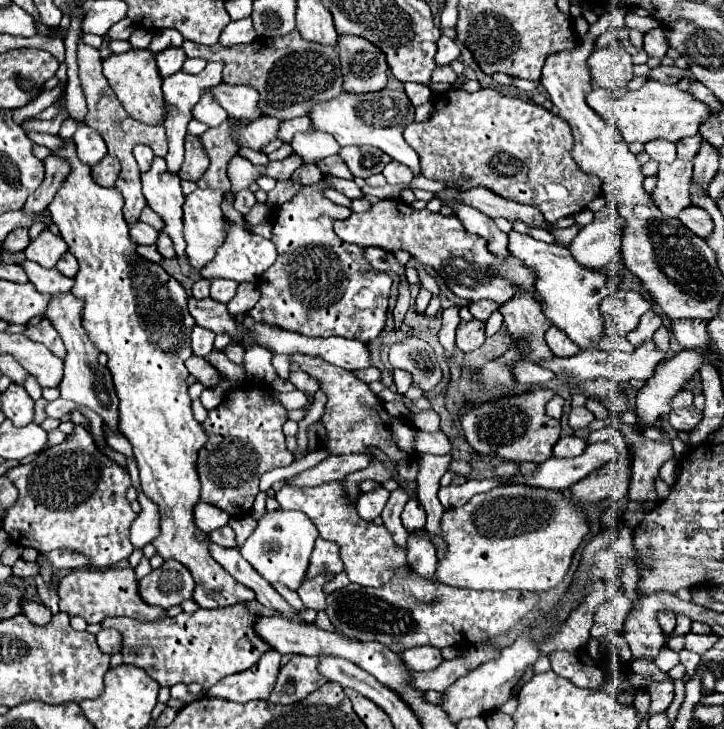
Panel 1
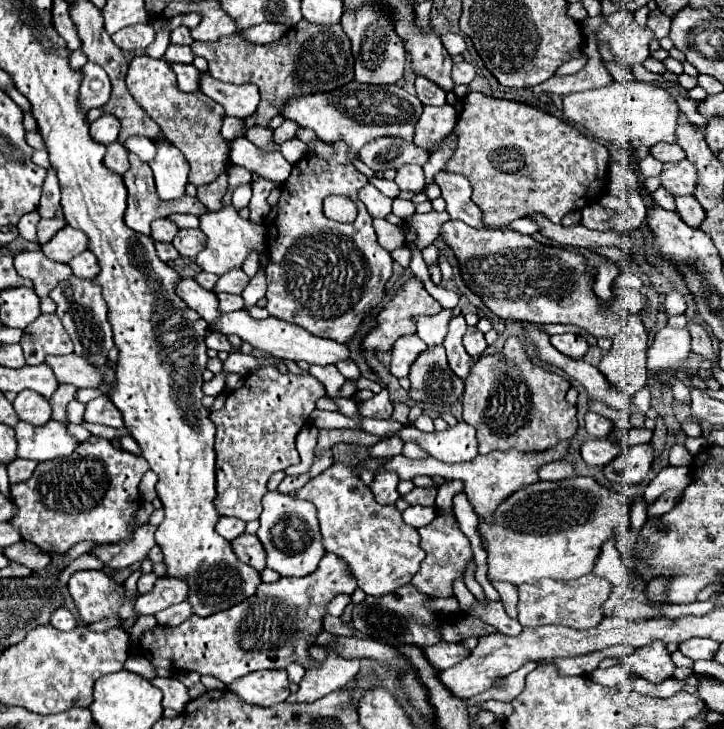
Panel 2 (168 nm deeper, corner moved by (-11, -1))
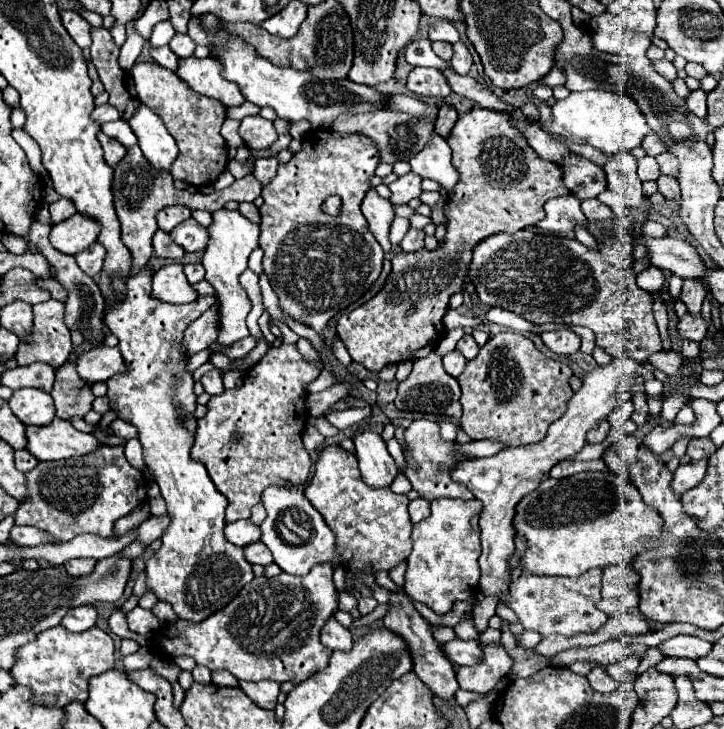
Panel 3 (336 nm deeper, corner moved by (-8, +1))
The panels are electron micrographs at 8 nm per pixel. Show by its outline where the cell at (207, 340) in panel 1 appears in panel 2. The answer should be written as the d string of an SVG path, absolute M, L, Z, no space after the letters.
M211 331L211 333L207 335L205 343L207 343L209 349L215 349L215 351L227 351L227 353L233 351L231 345L229 345L229 341L227 341L227 337L221 335L221 333L215 333L215 331Z

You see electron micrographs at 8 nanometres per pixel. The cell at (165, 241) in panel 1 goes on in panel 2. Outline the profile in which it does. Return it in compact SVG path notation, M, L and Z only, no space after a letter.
M181 229L173 239L173 247L183 257L195 257L205 247L205 235L199 229Z

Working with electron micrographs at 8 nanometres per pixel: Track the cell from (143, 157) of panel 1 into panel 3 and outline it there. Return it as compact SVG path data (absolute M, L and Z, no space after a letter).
M124 119L114 121L114 123L108 123L108 125L102 125L102 131L104 131L108 137L120 141L126 149L128 149L128 147L134 147L134 145L138 143L136 137L134 137L134 133L132 133L132 129L130 129L130 125L128 125Z

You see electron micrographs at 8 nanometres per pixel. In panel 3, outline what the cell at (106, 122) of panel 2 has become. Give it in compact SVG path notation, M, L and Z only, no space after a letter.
M104 103L104 105L94 107L94 111L90 113L90 117L94 121L98 121L98 123L108 123L108 121L118 121L120 119L120 113L110 103Z

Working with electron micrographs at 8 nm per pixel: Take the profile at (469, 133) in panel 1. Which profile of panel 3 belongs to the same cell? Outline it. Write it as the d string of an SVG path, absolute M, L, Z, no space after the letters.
M482 107L466 111L456 121L448 145L452 147L452 165L460 173L460 181L444 207L444 241L434 251L422 247L414 253L396 253L384 287L336 323L338 337L352 361L362 363L370 371L432 353L446 335L442 317L448 311L448 301L464 289L472 249L490 235L516 233L536 225L544 219L544 203L548 199L570 193L562 181L562 169L550 161L542 161L526 137L510 125L510 115L506 113Z

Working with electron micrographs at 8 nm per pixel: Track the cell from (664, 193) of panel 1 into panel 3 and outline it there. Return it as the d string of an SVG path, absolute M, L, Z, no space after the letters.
M660 153L658 157L656 157L656 161L658 161L658 165L660 165L660 171L664 173L664 175L672 175L672 177L676 177L678 175L678 161L676 161L676 157L672 155L672 153Z

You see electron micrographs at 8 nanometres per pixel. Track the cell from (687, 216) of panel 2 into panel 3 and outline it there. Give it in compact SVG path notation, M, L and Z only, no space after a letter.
M660 175L660 177L656 179L656 183L658 183L658 191L660 191L666 199L676 201L676 203L680 203L680 201L682 201L682 197L680 197L680 185L678 185L676 177Z

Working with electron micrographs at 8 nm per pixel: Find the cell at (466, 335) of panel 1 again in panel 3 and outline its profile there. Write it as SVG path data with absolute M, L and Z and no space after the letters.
M464 335L464 337L458 341L458 345L456 345L456 351L460 351L468 361L478 355L478 349L480 349L480 347L476 345L476 341L474 341L472 335Z

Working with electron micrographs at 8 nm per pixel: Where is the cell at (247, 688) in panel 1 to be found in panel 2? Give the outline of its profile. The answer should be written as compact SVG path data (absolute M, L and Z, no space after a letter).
M255 671L255 675L243 675L243 679L227 685L227 689L241 701L261 707L287 701L291 693L287 671Z

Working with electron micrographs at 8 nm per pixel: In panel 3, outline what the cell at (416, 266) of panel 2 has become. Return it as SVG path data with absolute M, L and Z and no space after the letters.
M410 229L408 233L406 233L406 237L400 241L400 247L402 247L402 251L418 251L418 249L422 249L424 247L424 231L418 231L418 229Z

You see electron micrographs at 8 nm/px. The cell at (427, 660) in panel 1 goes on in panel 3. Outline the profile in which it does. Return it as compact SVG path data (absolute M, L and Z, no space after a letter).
M454 639L454 641L448 641L444 649L446 649L446 657L458 665L478 665L484 659L480 641Z

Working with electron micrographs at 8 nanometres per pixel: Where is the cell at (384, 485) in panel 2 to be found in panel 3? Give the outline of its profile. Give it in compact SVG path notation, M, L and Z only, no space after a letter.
M362 431L356 433L352 441L362 479L370 487L388 487L398 475L398 469L386 449L384 439L374 431Z

